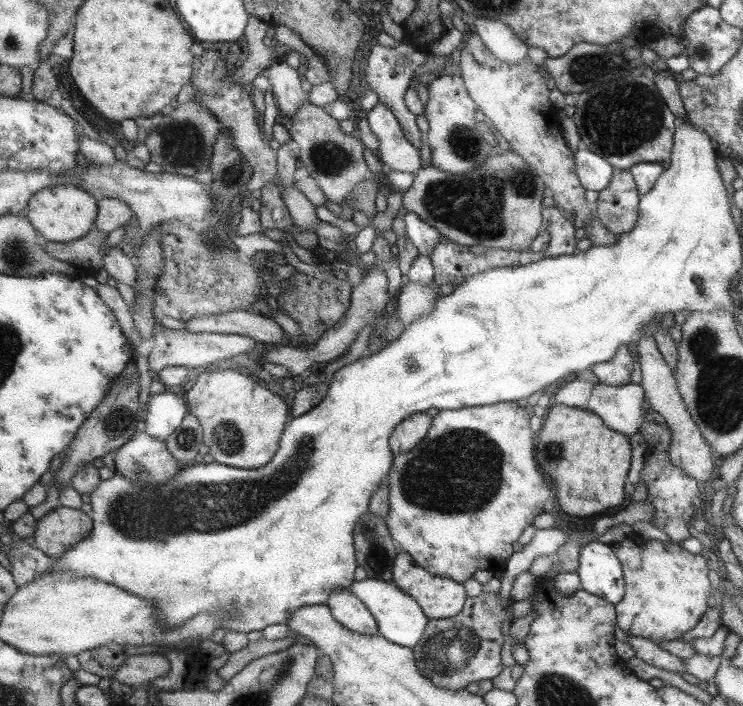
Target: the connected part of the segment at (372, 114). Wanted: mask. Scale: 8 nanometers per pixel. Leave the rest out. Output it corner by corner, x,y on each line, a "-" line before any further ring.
379,101
367,113
366,121
379,141
375,150
385,171
395,169
413,174
420,168
419,153
401,132
395,115

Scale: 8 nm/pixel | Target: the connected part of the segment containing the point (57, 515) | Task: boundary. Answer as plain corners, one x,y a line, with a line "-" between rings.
61,505
37,521
34,542
39,550
45,551
51,558
63,558
74,546
85,540
94,531
94,519
87,516
83,510
71,509

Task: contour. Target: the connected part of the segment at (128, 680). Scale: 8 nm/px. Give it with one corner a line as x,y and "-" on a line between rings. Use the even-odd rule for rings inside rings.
153,653
130,655
122,661
111,680
127,684
132,688
142,687
148,680
166,676
169,670
169,661
164,655

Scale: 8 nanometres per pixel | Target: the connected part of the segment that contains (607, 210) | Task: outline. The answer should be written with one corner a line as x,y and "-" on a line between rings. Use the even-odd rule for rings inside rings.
614,170
606,187
597,194
596,217
615,236
628,233
636,225
637,200
640,200
637,191
629,170

